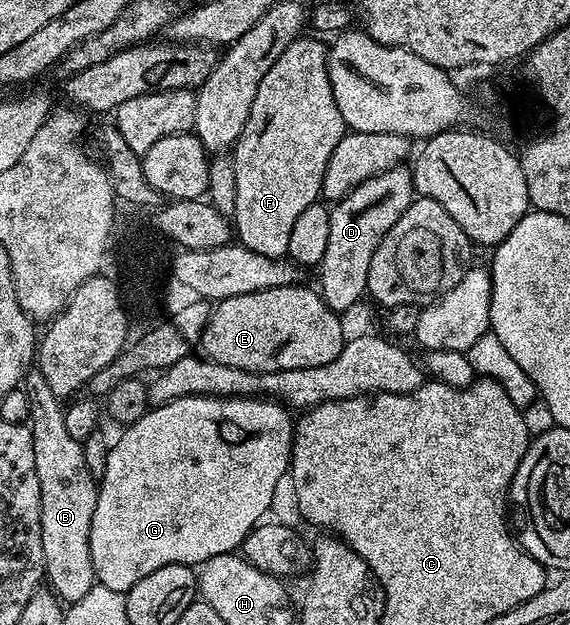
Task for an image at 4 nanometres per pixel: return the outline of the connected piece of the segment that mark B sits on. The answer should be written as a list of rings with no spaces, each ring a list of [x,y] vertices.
[[[31,369],[24,374],[21,390],[29,401],[29,426],[33,437],[33,453],[41,501],[41,549],[45,579],[50,590],[54,591],[64,604],[70,605],[81,600],[81,597],[97,584],[91,556],[91,522],[93,509],[97,509],[99,484],[91,475],[88,465],[85,465],[82,442],[74,440],[65,427],[64,404],[59,404],[62,403],[60,396],[55,395],[53,389],[49,389],[49,381],[45,381],[39,370]]]

